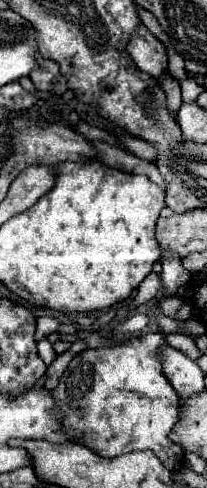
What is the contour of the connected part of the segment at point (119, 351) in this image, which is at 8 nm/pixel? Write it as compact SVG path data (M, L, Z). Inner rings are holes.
M140 333L138 337L130 337L114 347L86 349L78 353L60 377L58 387L52 391L54 399L58 401L60 421L66 425L64 429L102 457L116 457L122 453L150 449L170 471L178 471L178 467L184 463L184 449L170 441L168 435L180 419L180 397L174 393L174 387L162 373L160 351L164 345L164 333Z

